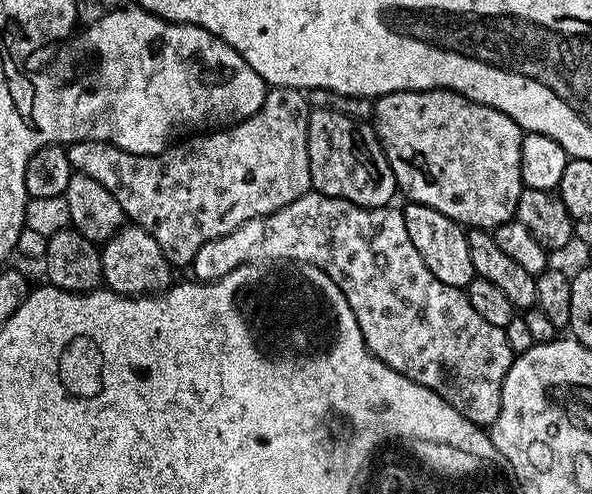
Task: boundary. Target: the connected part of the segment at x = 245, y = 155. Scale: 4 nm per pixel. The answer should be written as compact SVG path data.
M273 86L265 93L262 108L258 108L254 116L234 126L185 137L169 145L161 154L126 152L114 144L99 142L89 136L67 147L68 159L75 173L98 180L98 184L102 184L102 188L122 204L122 212L129 223L141 226L154 236L154 240L158 240L158 248L162 248L166 260L173 267L188 268L194 256L198 256L202 244L210 244L234 232L234 228L246 224L246 220L278 212L312 190L308 155L309 113L305 91Z

